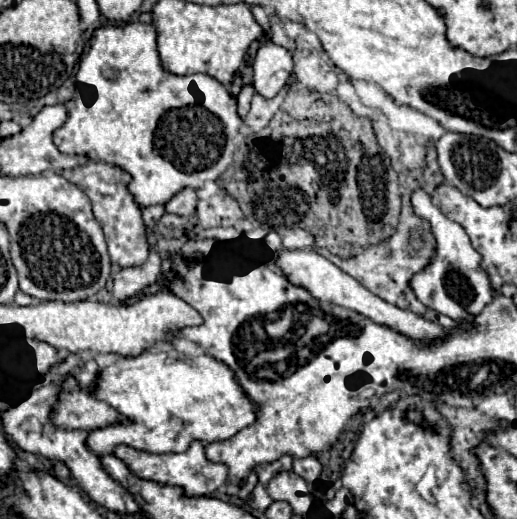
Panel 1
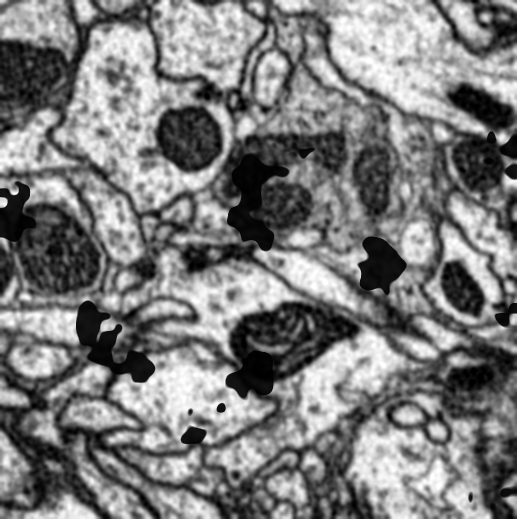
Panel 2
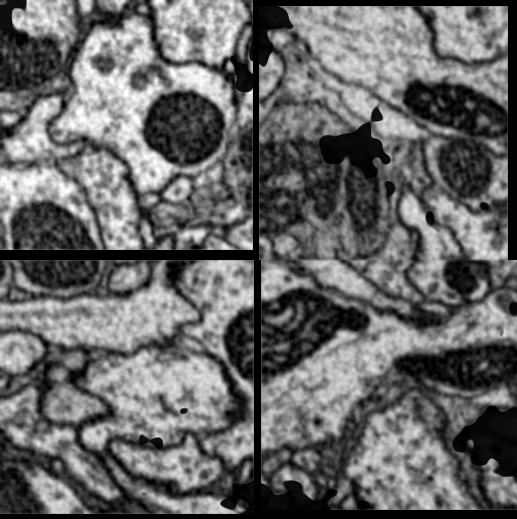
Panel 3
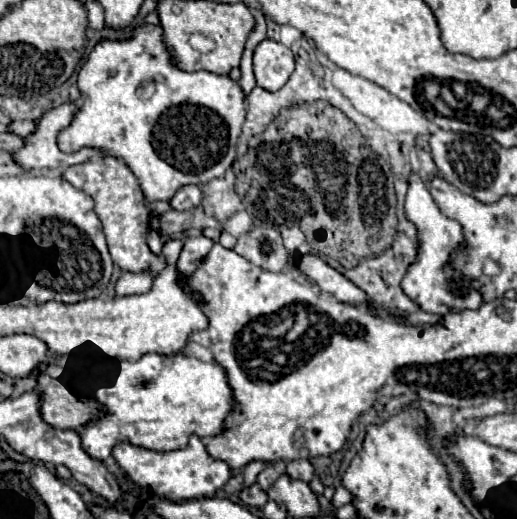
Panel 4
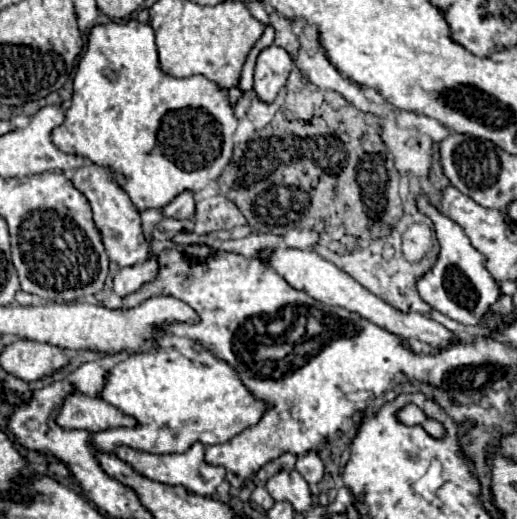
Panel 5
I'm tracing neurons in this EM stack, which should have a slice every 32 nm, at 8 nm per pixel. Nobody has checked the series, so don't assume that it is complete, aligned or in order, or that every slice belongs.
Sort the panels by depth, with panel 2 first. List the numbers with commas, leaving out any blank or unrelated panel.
2, 5, 1, 3, 4

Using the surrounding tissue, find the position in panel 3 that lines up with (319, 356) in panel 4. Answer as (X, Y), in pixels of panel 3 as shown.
(321, 346)

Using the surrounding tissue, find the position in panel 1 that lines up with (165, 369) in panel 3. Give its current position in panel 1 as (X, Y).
(170, 374)

